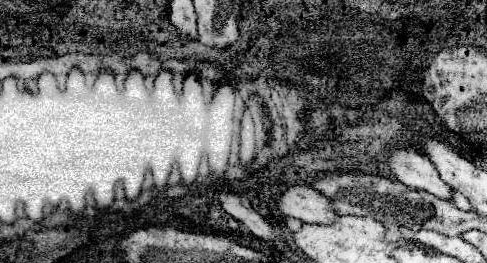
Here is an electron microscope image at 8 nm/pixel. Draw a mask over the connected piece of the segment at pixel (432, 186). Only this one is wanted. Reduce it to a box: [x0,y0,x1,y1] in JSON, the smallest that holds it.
[390,151,452,201]

